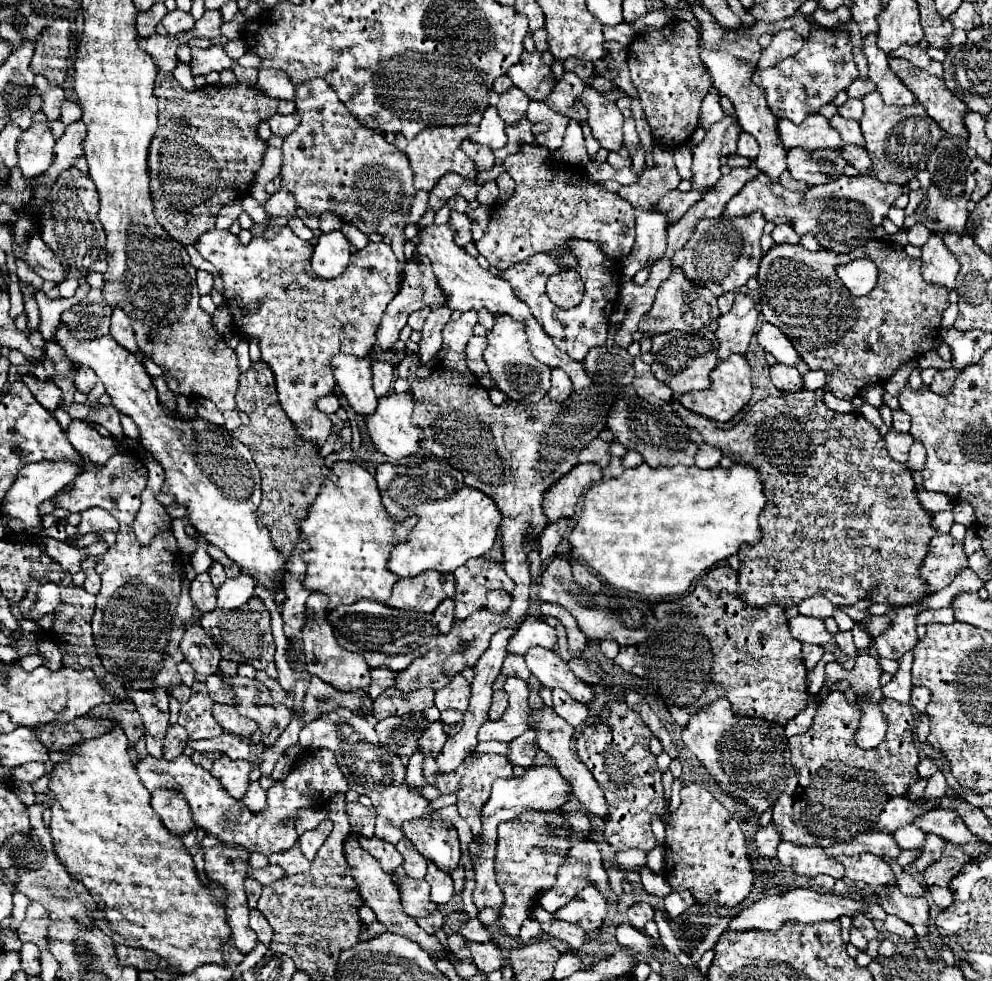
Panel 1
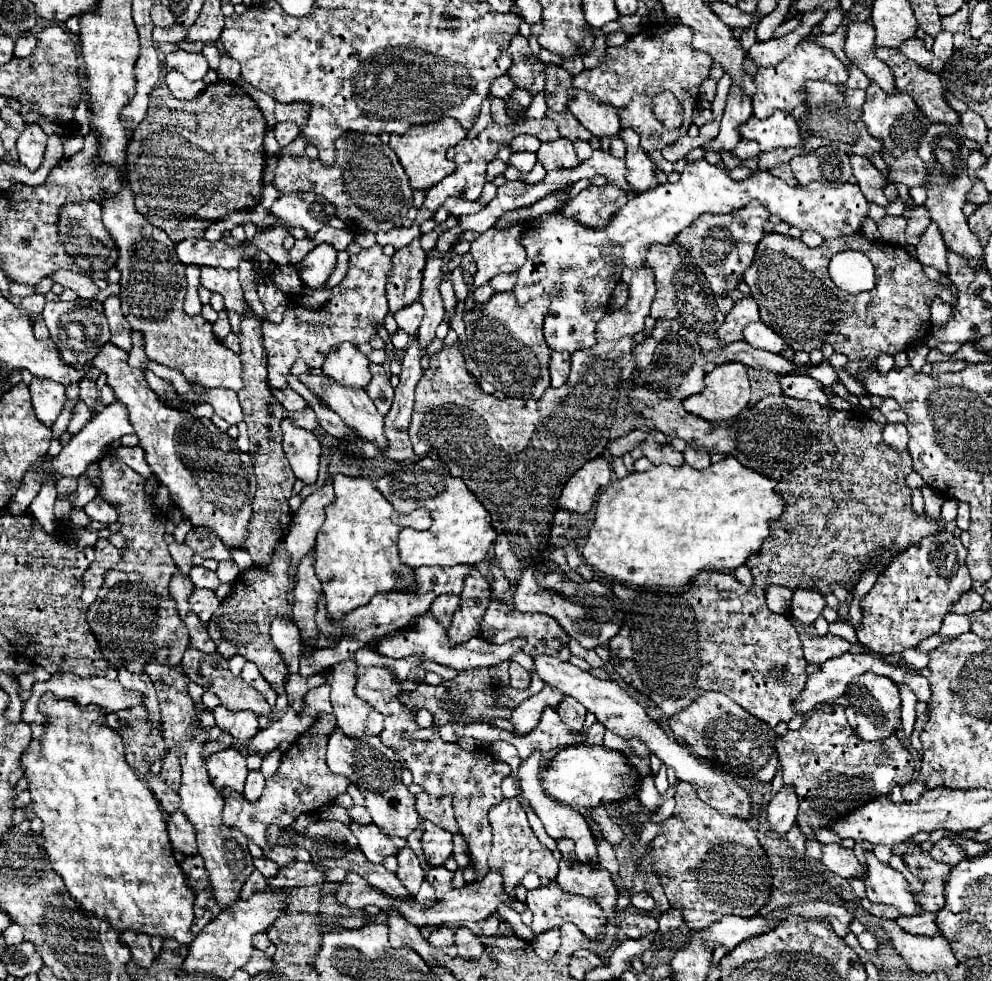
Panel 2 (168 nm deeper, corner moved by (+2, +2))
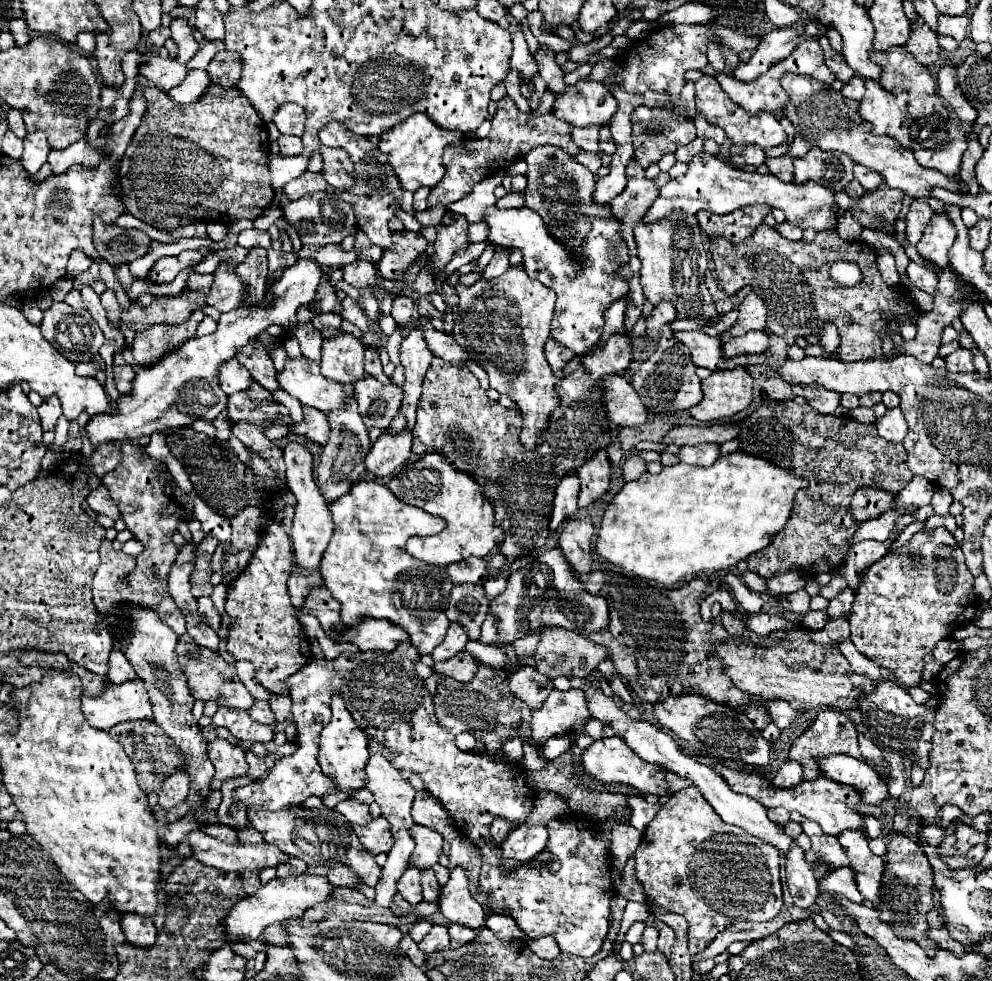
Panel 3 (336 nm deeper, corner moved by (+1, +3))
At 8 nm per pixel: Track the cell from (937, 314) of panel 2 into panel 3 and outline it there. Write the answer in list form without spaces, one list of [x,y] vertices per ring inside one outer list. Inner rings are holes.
[[[910,262],[908,264],[908,278],[916,288],[920,288],[920,290],[934,296],[936,284],[938,284],[938,274],[934,270],[930,270],[926,266],[920,266],[916,262]]]

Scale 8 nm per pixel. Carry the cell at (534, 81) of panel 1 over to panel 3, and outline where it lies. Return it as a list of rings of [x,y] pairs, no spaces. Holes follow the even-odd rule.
[[[510,20],[510,36],[512,36],[512,44],[514,44],[514,50],[512,50],[512,56],[510,56],[510,66],[514,70],[518,70],[526,80],[530,80],[538,72],[536,62],[534,62],[532,52],[526,46],[524,34],[520,30],[520,24],[516,26],[514,20]]]

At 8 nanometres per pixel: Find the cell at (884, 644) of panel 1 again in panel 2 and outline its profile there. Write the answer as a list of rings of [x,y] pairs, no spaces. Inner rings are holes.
[[[941,529],[895,557],[877,579],[875,587],[861,599],[863,619],[861,629],[857,631],[859,643],[867,645],[875,653],[887,655],[913,649],[921,639],[931,637],[949,613],[949,605],[957,601],[961,593],[971,589],[973,579],[969,575],[965,555],[967,549],[961,539]]]

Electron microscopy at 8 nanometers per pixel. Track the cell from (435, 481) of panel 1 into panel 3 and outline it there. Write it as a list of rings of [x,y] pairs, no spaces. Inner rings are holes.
[[[436,452],[426,454],[416,462],[408,462],[406,470],[394,474],[394,478],[388,482],[388,488],[402,502],[418,506],[428,514],[436,514],[448,522],[448,528],[444,528],[444,532],[436,536],[408,540],[406,550],[416,560],[446,566],[468,556],[486,558],[504,540],[504,530],[500,526],[494,526],[494,508],[482,494],[482,484],[472,480],[472,476],[468,476],[466,472],[454,468],[454,464],[438,456]]]

